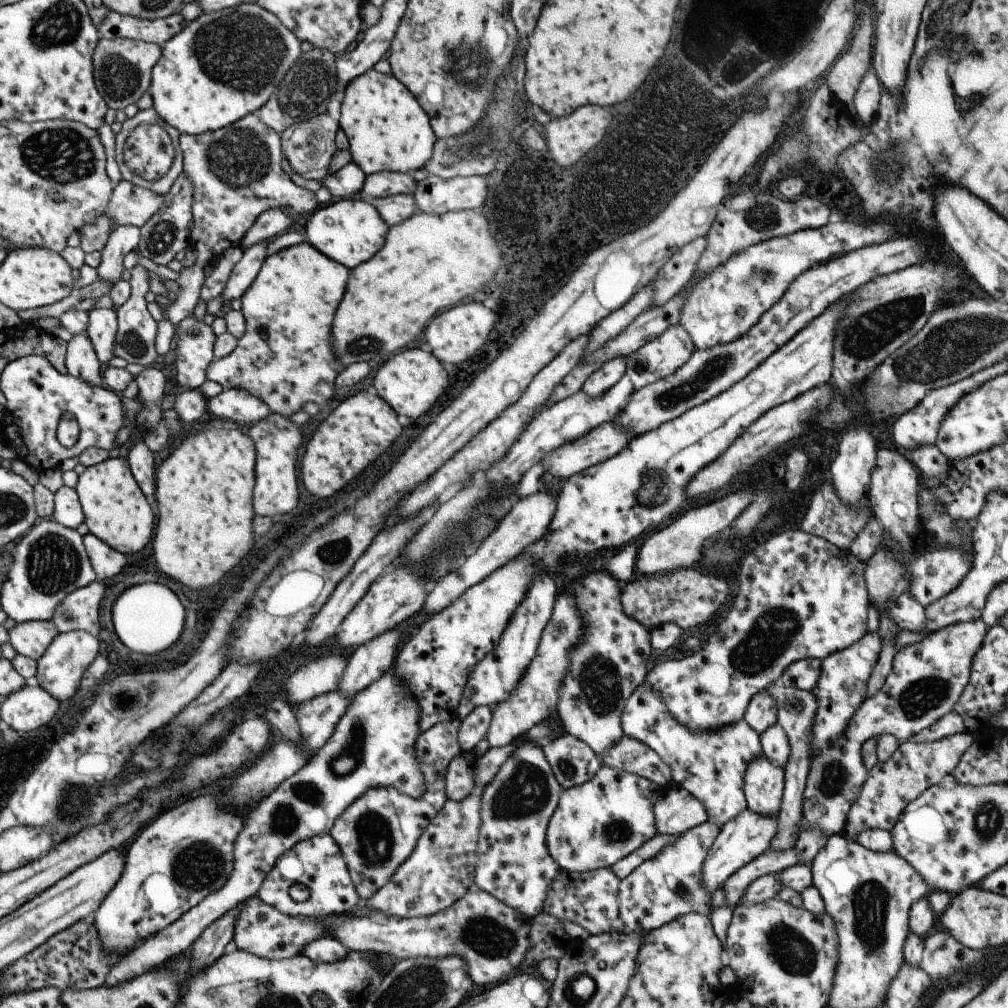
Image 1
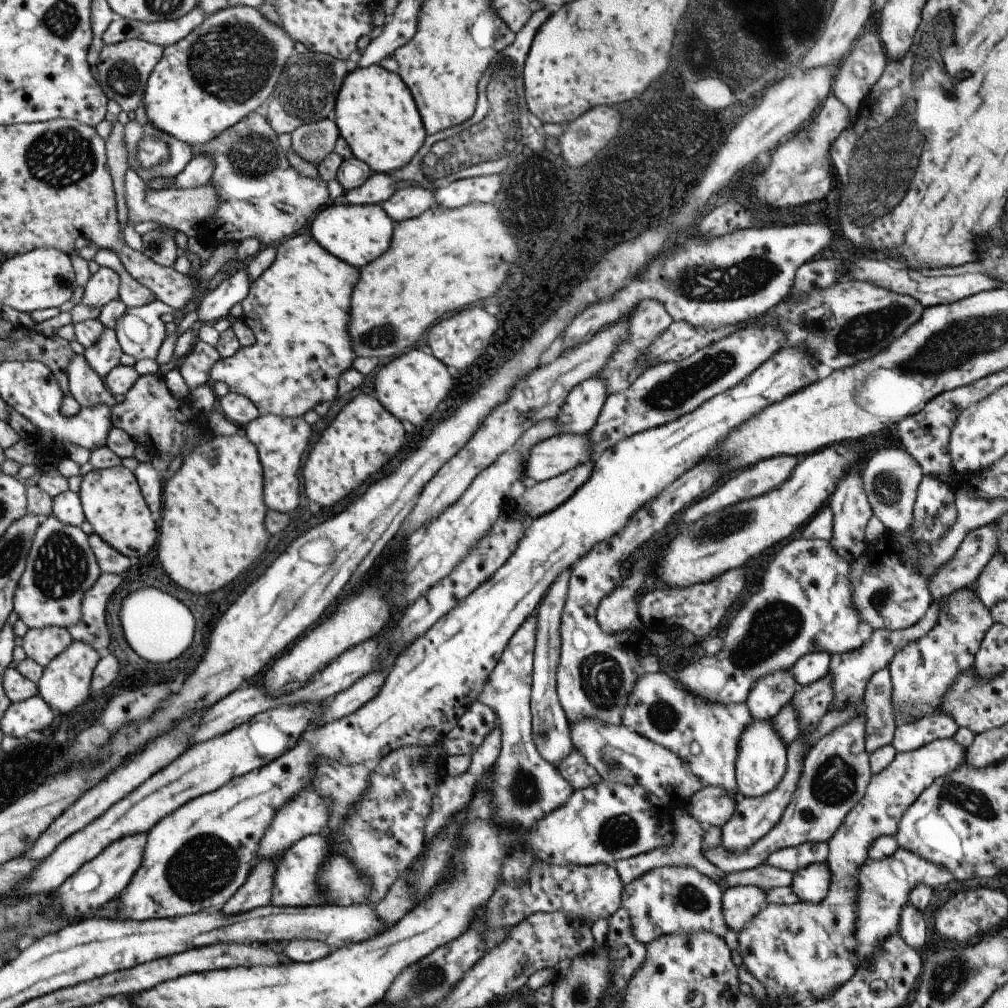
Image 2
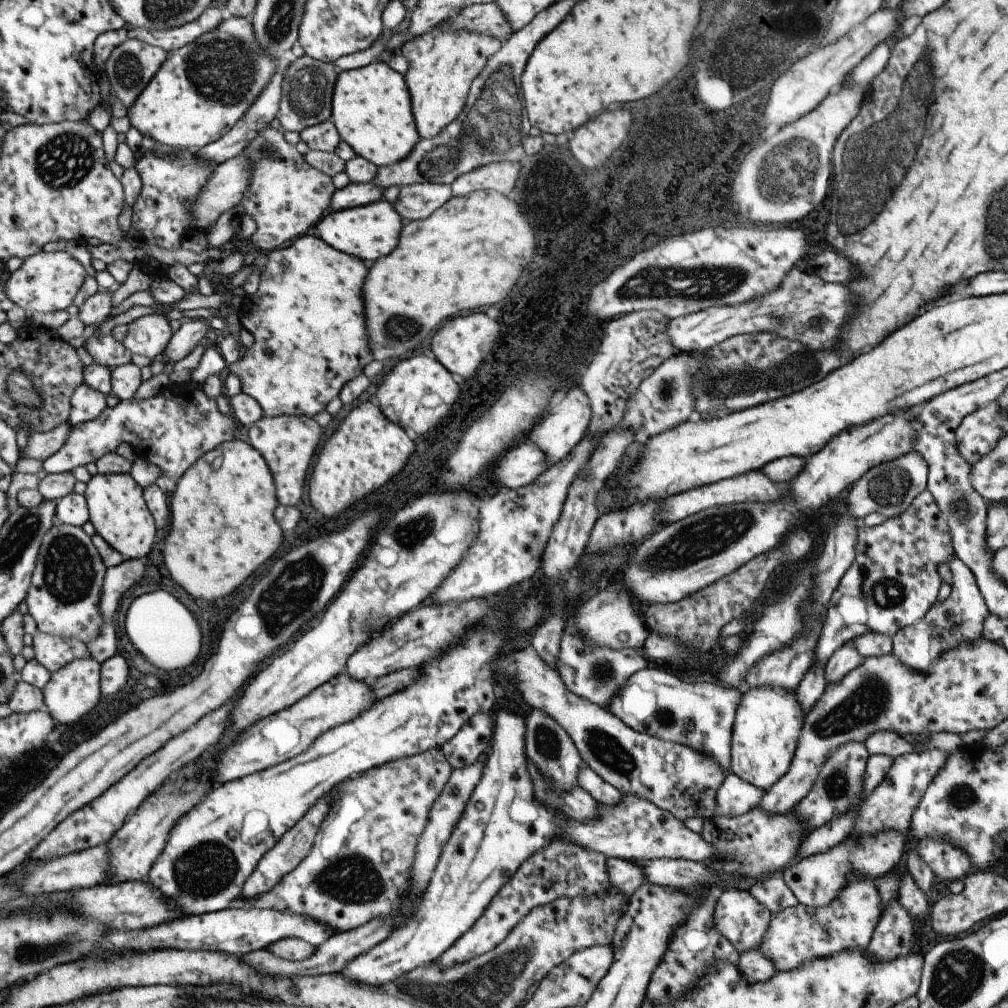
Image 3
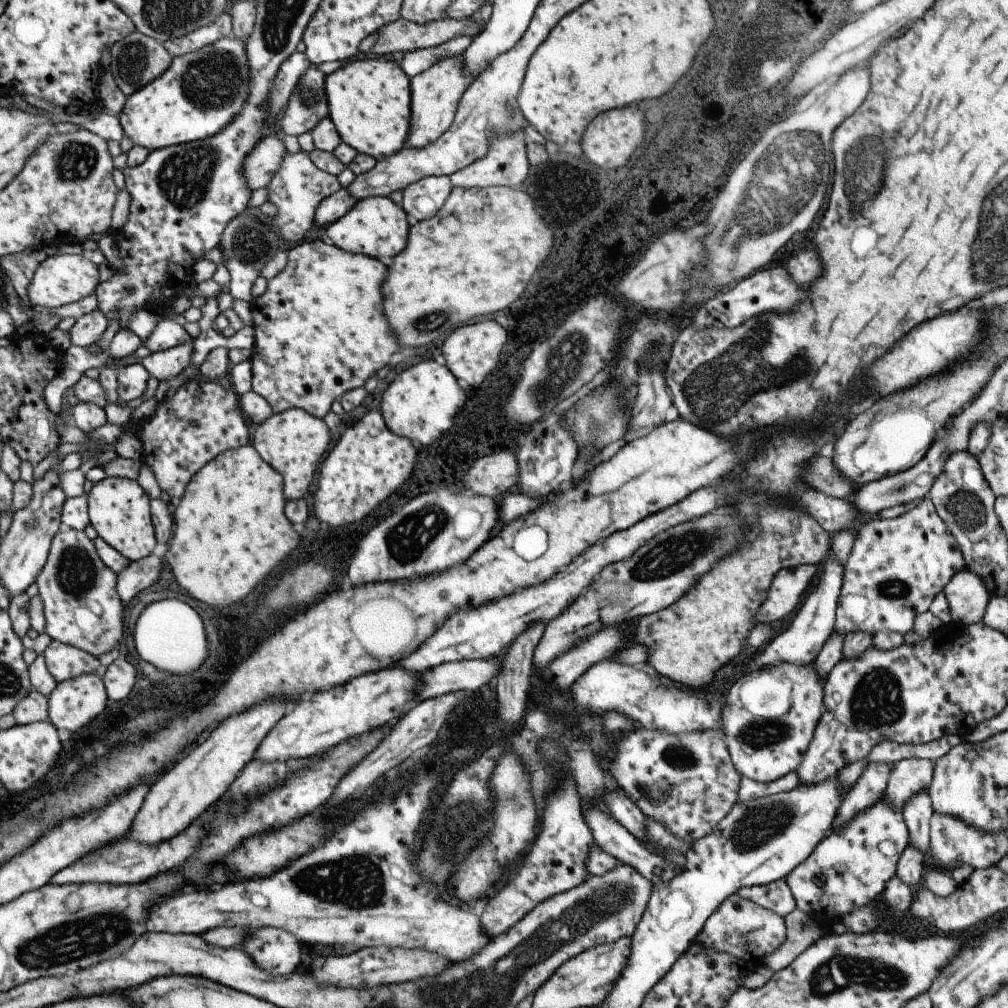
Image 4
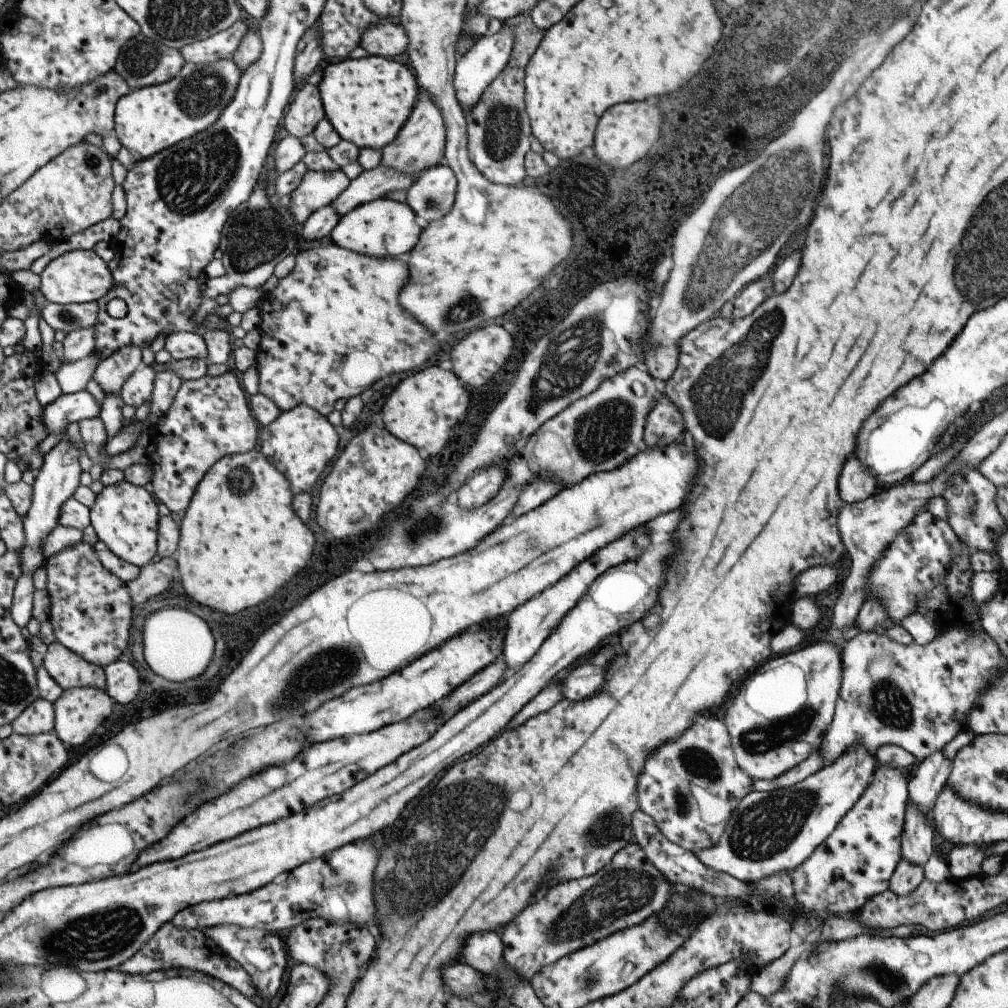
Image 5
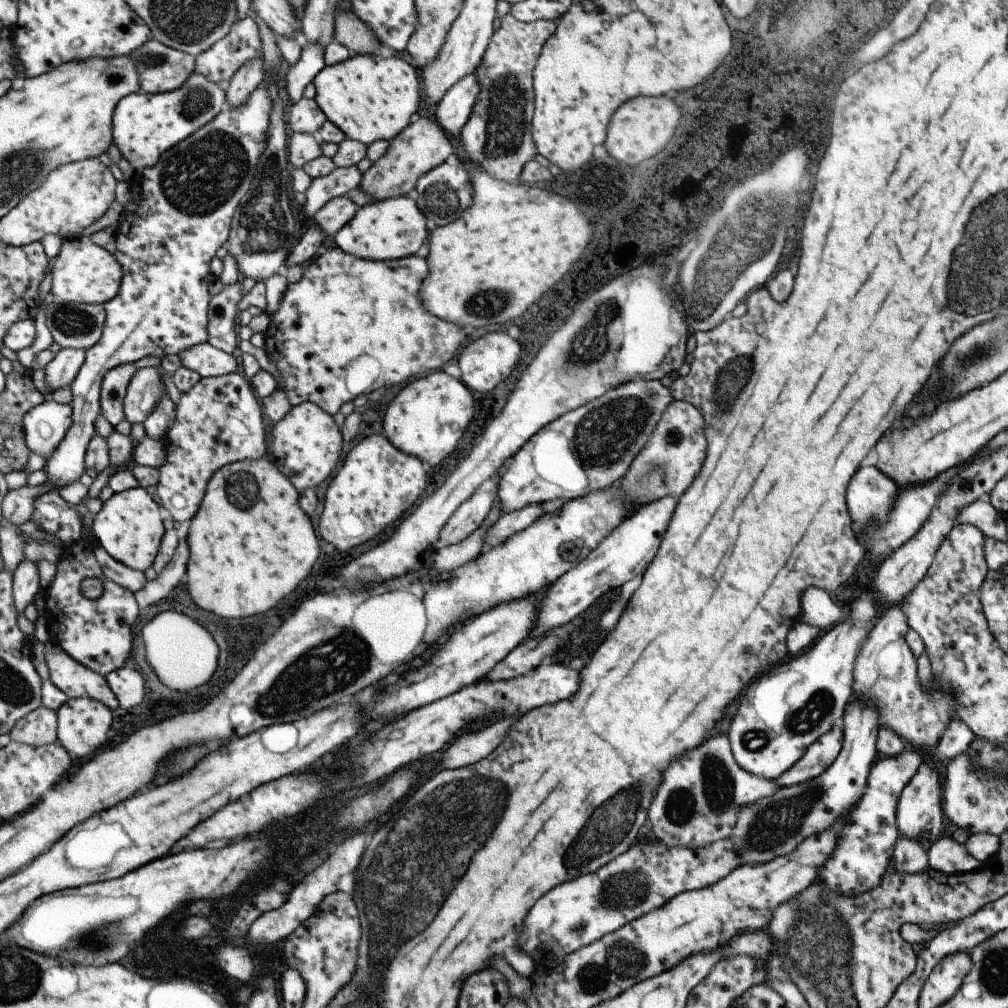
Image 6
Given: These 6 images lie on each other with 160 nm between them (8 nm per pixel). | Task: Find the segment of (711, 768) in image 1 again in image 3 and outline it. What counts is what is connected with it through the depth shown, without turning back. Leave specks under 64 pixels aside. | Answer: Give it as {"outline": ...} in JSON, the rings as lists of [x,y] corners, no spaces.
{"outline":[[[645,667],[627,678],[625,686],[607,703],[606,708],[629,728],[695,749],[706,757],[711,757],[722,771],[729,772],[731,727],[740,693],[739,689],[723,687],[713,682],[692,680],[685,683],[669,672]]]}

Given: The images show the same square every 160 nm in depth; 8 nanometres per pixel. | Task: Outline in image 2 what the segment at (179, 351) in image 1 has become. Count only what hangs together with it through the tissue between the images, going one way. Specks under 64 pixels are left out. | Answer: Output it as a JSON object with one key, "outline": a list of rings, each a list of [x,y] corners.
{"outline":[[[198,339],[192,344],[191,349],[183,358],[183,363],[178,368],[189,391],[202,384],[210,383],[210,368],[219,359],[219,353],[214,346]]]}

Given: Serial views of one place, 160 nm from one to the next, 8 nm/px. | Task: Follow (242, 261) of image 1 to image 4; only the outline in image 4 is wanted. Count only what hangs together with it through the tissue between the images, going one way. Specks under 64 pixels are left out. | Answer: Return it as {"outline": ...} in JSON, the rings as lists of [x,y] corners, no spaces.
{"outline":[[[189,338],[169,350],[147,354],[145,358],[141,358],[140,364],[157,381],[177,377],[191,362],[192,342],[193,339]]]}

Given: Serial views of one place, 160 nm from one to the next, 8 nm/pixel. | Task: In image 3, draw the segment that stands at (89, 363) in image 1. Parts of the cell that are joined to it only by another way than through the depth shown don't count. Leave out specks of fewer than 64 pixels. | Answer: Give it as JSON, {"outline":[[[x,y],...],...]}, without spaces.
{"outline":[[[83,383],[77,385],[70,396],[70,409],[66,420],[75,425],[92,421],[109,406],[109,398]]]}

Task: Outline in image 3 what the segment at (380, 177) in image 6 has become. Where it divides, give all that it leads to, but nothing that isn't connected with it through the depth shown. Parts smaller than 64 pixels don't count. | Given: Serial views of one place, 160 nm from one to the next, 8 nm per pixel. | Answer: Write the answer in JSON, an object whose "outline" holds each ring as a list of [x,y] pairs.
{"outline":[[[438,25],[433,30],[401,44],[401,55],[408,60],[408,69],[403,78],[420,139],[433,138],[444,126],[457,118],[464,107],[469,85],[481,72],[487,59],[502,44],[502,40],[489,35],[470,31],[441,31]]]}

